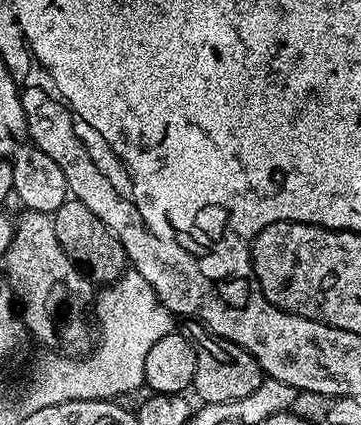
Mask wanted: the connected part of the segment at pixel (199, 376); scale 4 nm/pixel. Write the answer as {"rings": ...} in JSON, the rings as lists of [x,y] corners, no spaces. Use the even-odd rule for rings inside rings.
{"rings":[[[190,320],[185,324],[186,339],[196,352],[196,372],[192,390],[202,397],[203,403],[235,402],[248,396],[254,389],[260,388],[264,377],[262,369],[258,367],[258,361],[244,348],[240,348],[235,342],[217,338],[197,320]]]}

